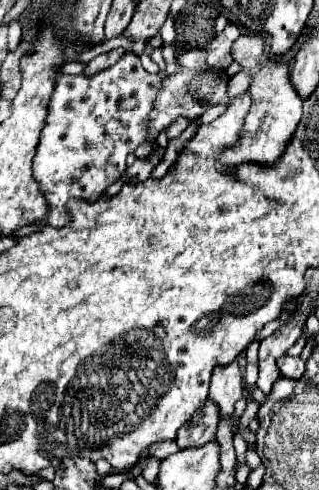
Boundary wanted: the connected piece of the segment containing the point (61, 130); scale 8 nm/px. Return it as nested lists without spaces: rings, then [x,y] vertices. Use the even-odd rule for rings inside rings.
[[[125,53],[113,67],[93,77],[59,75],[47,107],[47,119],[39,137],[37,153],[31,165],[33,179],[39,183],[39,191],[43,193],[49,207],[47,223],[51,227],[63,227],[69,221],[69,213],[65,211],[65,203],[69,199],[97,201],[103,189],[121,179],[127,155],[145,141],[147,115],[153,109],[153,101],[159,89],[161,89],[161,79],[157,75],[145,73],[139,57],[131,57],[131,53]]]

